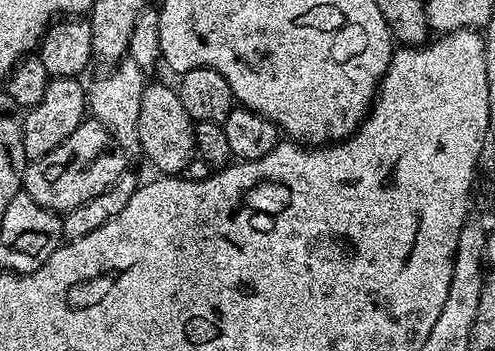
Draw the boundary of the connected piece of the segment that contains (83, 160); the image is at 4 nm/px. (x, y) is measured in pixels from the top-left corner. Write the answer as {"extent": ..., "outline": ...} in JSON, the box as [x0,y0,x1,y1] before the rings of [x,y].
{"extent":[23,118,127,214],"outline":[[[86,118],[59,142],[59,146],[55,146],[55,150],[26,163],[23,190],[35,198],[39,206],[64,214],[75,210],[75,206],[83,206],[83,202],[89,202],[95,194],[107,190],[115,178],[122,176],[127,170],[125,156],[126,149],[117,145],[98,120]]]}

